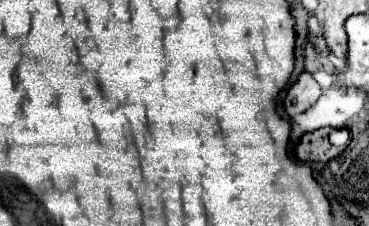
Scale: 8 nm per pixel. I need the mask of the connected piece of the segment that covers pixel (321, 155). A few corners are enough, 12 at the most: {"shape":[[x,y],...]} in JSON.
{"shape":[[329,127],[305,133],[295,147],[295,157],[329,163],[341,155],[331,145]]}

